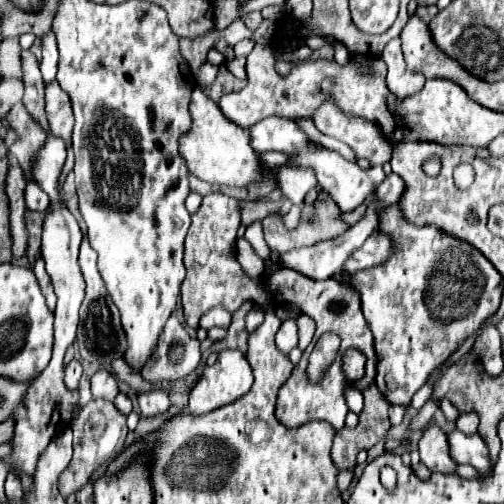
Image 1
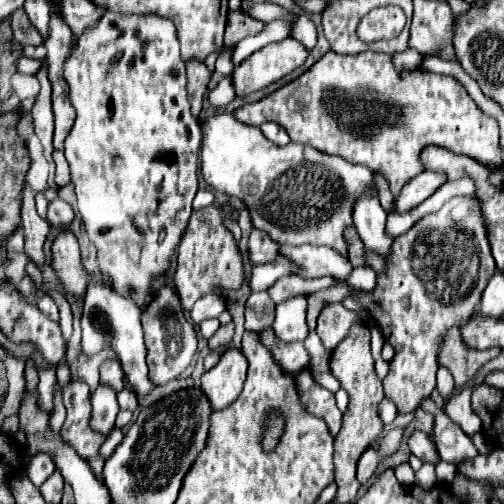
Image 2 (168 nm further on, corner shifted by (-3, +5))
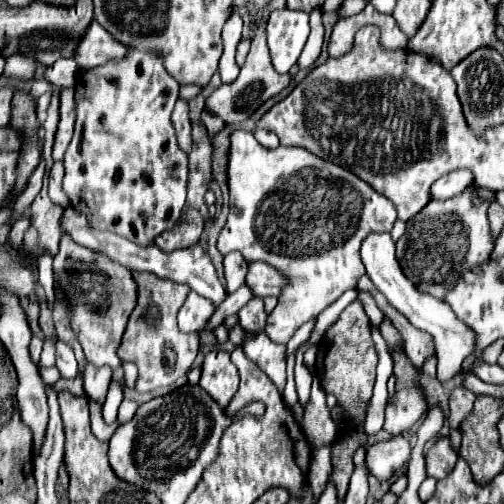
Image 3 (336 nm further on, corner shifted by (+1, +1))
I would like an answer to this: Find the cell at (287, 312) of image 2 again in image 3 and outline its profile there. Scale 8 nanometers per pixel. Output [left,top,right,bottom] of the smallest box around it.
[218,129,396,343]

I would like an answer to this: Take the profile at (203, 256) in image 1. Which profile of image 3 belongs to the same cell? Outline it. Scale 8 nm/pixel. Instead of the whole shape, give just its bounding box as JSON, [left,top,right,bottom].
[54,235,138,369]

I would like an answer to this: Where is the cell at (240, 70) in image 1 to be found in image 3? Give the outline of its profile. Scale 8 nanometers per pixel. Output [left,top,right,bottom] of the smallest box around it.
[202,109,224,137]

